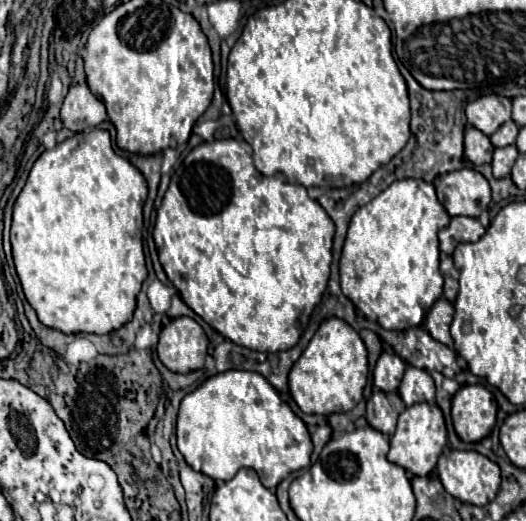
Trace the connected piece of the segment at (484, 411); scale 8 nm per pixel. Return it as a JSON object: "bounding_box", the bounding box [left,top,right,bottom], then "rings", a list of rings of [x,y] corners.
{"bounding_box":[451,385,497,443],"rings":[[[463,385],[453,395],[451,415],[459,439],[475,443],[491,433],[497,419],[497,403],[485,385]]]}

